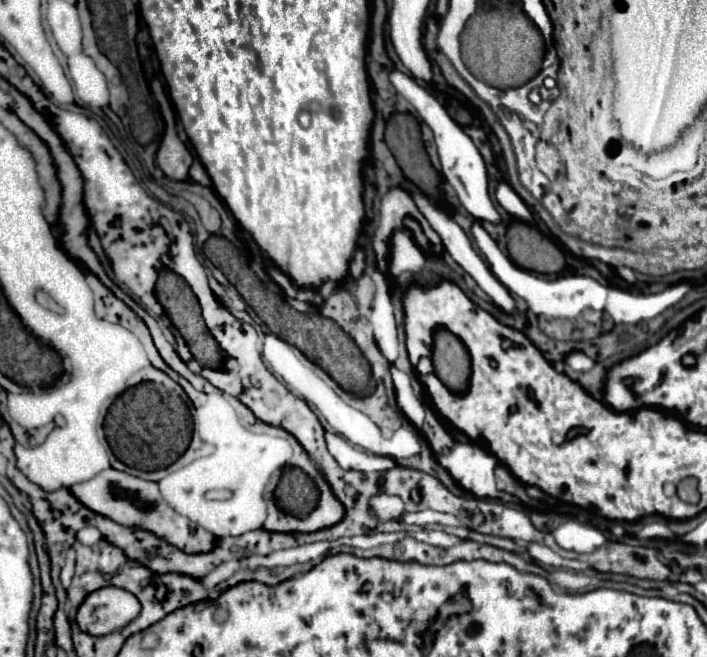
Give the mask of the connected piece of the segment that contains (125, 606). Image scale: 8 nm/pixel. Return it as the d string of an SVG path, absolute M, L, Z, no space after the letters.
M107 586L91 592L77 612L77 622L87 634L109 634L129 624L129 612L139 612L135 594Z

